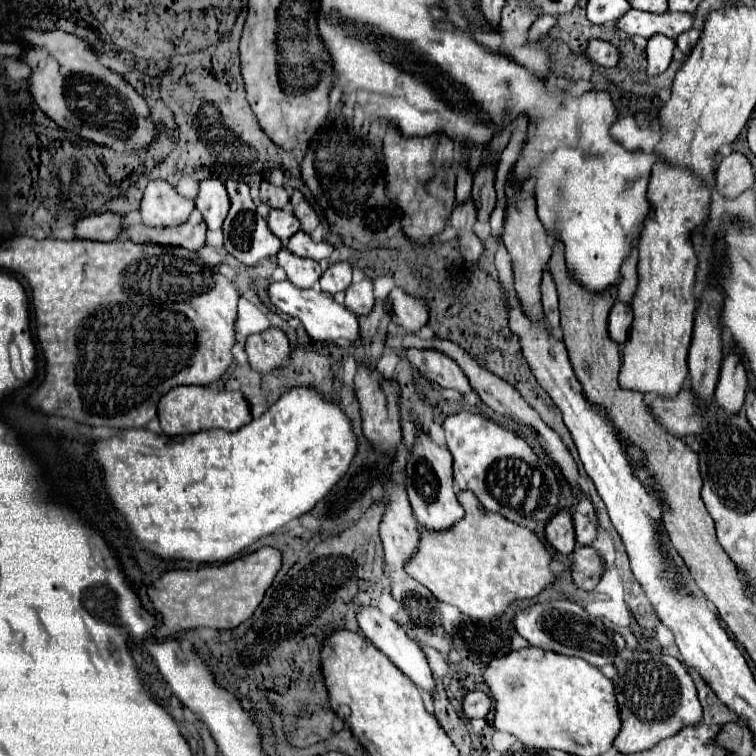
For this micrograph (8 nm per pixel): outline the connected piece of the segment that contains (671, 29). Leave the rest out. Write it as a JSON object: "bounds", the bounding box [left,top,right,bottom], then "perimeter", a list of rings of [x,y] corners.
{"bounds":[616,10,696,38],"perimeter":[[[628,10],[622,18],[616,20],[616,28],[622,30],[626,36],[642,36],[652,38],[654,34],[664,34],[668,38],[676,38],[678,34],[690,30],[694,26],[696,14],[676,14],[676,12],[664,12],[664,14],[652,14],[652,12],[640,12],[640,10]]]}

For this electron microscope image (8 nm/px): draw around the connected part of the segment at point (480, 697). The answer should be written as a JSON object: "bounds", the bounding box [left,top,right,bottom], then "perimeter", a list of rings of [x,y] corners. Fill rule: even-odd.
{"bounds":[464,692,492,718],"perimeter":[[[470,692],[464,698],[464,714],[470,718],[482,718],[490,712],[492,700],[486,692]]]}

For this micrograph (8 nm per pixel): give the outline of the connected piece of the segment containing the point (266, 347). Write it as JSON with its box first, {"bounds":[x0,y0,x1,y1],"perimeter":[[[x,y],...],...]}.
{"bounds":[246,328,290,374],"perimeter":[[[268,328],[264,332],[252,334],[246,340],[246,354],[252,370],[260,374],[270,374],[280,368],[290,356],[288,336],[280,328]]]}

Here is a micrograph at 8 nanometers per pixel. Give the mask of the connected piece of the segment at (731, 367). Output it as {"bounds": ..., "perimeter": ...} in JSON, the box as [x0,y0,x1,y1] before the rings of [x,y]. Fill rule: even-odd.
{"bounds":[714,352,748,414],"perimeter":[[[732,352],[722,362],[720,380],[714,392],[716,404],[728,414],[736,414],[744,406],[746,388],[748,388],[748,374],[744,360],[738,352]]]}

